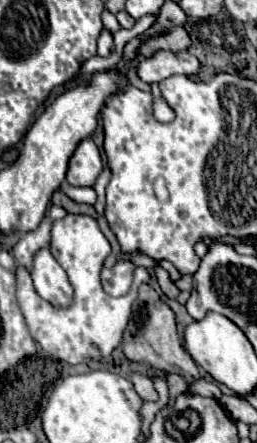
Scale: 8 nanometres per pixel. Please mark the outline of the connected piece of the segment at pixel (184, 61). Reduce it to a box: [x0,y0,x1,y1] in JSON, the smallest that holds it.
[137,50,199,84]

